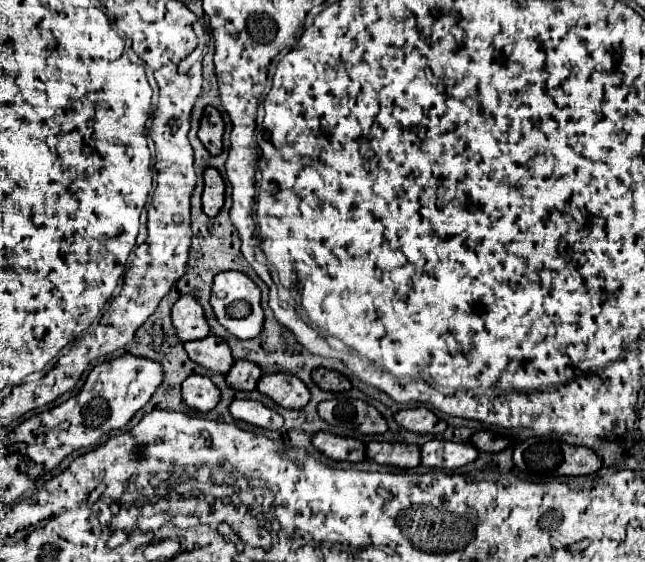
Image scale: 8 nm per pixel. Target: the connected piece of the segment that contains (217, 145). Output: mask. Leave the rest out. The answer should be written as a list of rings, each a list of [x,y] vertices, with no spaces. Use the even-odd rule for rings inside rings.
[[[205,107],[197,135],[211,155],[219,155],[223,149],[223,143],[221,143],[223,129],[225,129],[225,125],[223,125],[221,113],[215,107]]]

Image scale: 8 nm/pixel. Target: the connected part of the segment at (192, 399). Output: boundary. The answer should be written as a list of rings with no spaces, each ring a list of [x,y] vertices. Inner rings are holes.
[[[191,375],[181,385],[181,395],[187,407],[197,409],[201,413],[211,411],[219,403],[219,389],[209,377],[203,375]]]

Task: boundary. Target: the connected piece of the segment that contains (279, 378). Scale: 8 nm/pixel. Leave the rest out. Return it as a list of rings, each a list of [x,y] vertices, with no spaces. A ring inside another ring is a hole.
[[[289,373],[263,375],[257,383],[257,389],[285,409],[303,409],[311,397],[305,383]]]

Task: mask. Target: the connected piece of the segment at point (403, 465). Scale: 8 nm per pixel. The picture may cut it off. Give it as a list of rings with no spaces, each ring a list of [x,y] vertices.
[[[367,443],[365,457],[379,465],[393,465],[399,469],[413,469],[421,463],[419,447],[405,443]]]

